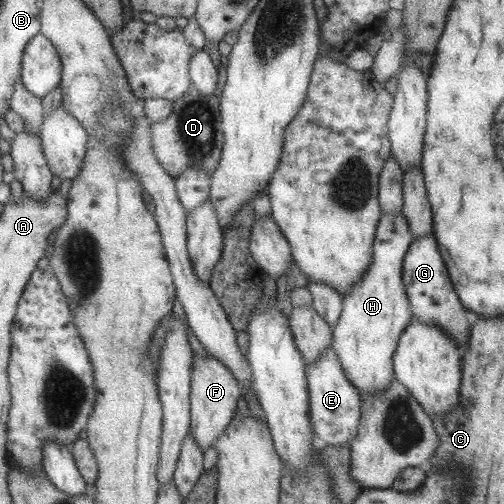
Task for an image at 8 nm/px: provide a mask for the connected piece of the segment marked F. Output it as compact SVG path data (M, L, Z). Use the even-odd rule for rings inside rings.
M208 353L204 361L194 362L191 372L191 423L189 434L194 443L200 445L200 449L209 449L214 445L215 440L232 422L236 415L238 398L243 396L242 388L234 378L229 368L222 364L217 358Z

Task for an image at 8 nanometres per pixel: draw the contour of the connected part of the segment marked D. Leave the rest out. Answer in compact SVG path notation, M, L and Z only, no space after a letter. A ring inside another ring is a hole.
M194 85L173 102L173 110L166 120L151 123L152 144L158 162L175 179L187 168L204 170L210 175L221 159L225 143L222 130L221 102L214 94L204 96Z

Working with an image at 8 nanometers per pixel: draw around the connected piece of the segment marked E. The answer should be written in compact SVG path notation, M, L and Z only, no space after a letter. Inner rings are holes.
M333 343L316 362L309 364L306 374L309 415L317 441L326 447L343 447L358 434L361 421L361 397L357 387L353 385L349 376L346 376L345 370L334 352Z

